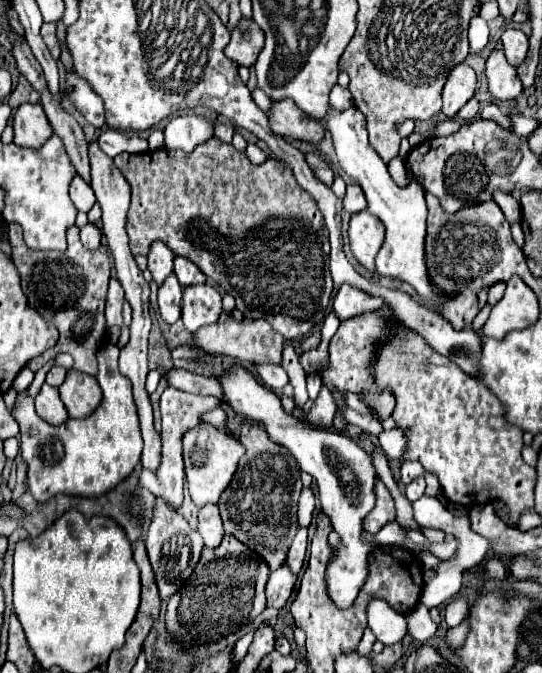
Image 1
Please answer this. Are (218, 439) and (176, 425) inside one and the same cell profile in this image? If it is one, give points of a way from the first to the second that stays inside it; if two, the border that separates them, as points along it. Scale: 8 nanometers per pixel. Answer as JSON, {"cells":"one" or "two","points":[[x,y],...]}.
{"cells":"two","points":[[185,482],[184,461],[182,456],[182,440],[186,432],[191,431],[192,428],[198,427],[201,423]]}

